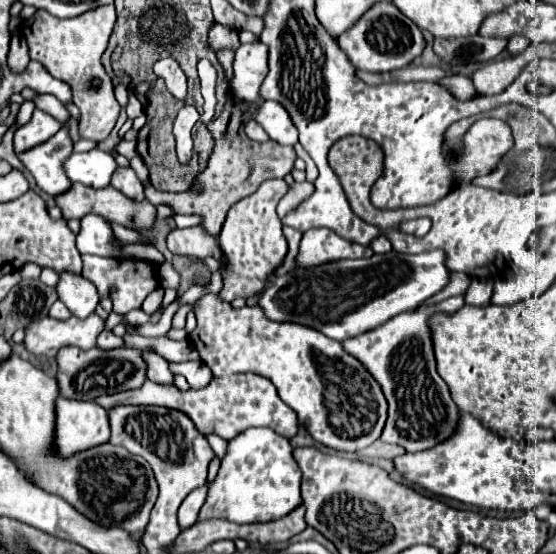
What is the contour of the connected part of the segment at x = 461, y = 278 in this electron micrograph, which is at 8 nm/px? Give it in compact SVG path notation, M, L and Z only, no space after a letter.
M450 273L452 277L450 277L450 281L448 281L448 287L446 289L440 289L436 295L432 295L426 303L422 303L422 305L438 305L442 299L448 299L448 297L452 297L452 295L458 295L458 293L464 293L466 289L468 289L468 285L470 285L470 277L466 275L466 273Z

